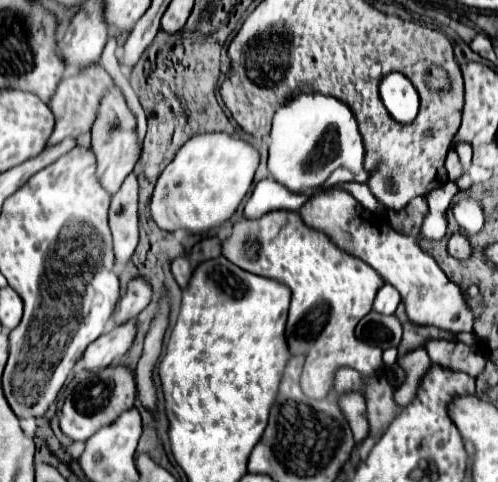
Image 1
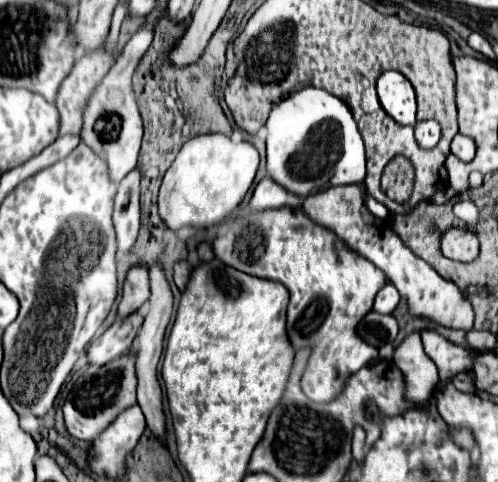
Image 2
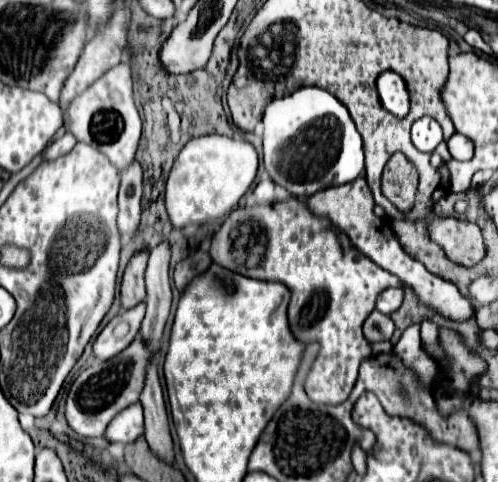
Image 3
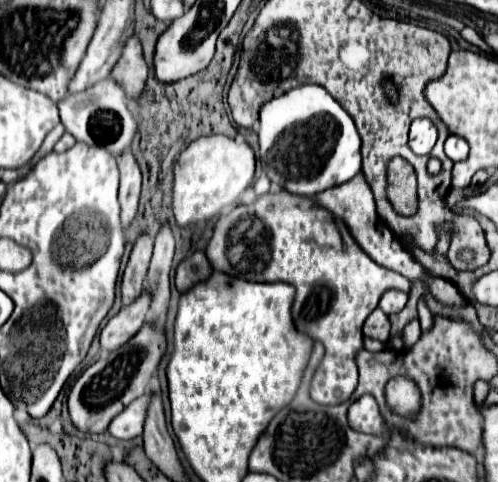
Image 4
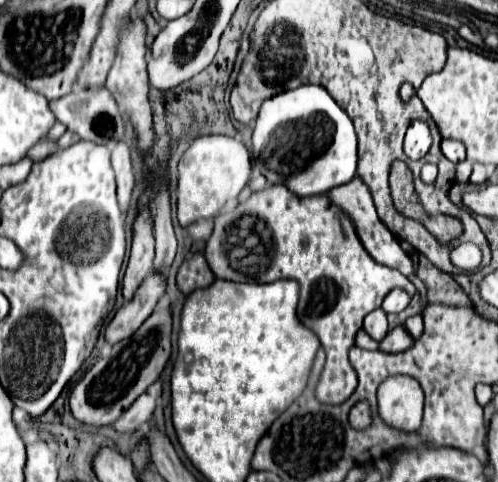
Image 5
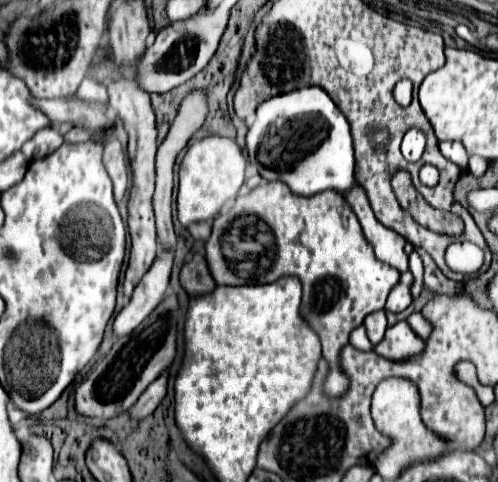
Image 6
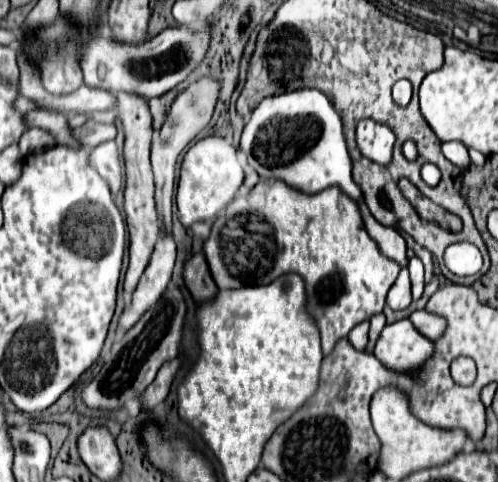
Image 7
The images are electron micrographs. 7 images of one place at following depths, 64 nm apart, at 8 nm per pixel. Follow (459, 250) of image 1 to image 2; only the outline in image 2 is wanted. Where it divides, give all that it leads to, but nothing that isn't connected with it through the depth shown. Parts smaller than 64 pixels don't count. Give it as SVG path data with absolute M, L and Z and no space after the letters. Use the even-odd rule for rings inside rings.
M448 228L442 234L442 254L458 262L472 262L480 254L478 236L468 228Z

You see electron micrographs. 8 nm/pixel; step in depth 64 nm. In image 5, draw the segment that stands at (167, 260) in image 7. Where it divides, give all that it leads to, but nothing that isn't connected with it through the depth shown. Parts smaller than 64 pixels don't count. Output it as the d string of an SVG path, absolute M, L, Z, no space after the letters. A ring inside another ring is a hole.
M150 272L136 290L136 296L114 314L112 322L106 328L106 340L114 344L118 340L132 336L140 328L140 324L152 314L154 306L164 294L166 276L156 276L156 272Z

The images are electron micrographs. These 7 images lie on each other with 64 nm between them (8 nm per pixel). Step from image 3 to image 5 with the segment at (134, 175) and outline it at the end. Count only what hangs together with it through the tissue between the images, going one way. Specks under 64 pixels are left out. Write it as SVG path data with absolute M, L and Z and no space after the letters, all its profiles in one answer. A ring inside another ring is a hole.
M120 142L112 148L112 168L116 174L116 194L120 210L126 212L132 200L132 188L134 188L134 168L130 160L130 148Z

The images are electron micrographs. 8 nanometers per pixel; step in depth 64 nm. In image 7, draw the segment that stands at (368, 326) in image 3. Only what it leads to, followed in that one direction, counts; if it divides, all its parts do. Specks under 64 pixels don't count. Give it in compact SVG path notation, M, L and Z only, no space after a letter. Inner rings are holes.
M382 312L374 314L370 318L370 342L366 346L366 352L372 352L372 348L374 348L374 344L376 344L376 340L378 340L378 336L380 336L380 332L382 332L384 326L386 326L386 316Z

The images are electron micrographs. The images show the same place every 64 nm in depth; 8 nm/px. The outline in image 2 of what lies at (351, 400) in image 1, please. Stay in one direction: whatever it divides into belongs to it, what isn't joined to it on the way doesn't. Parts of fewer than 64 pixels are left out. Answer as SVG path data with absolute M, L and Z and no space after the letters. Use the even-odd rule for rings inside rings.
M356 428L354 430L354 440L352 440L352 456L356 462L364 460L364 430Z

